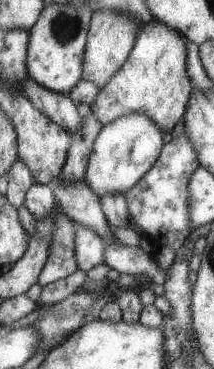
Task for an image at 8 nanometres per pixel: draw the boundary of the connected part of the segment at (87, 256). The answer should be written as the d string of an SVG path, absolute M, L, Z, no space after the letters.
M77 223L75 244L79 269L90 271L96 265L105 263L106 241L100 237L99 233L96 233L96 230L86 224Z

